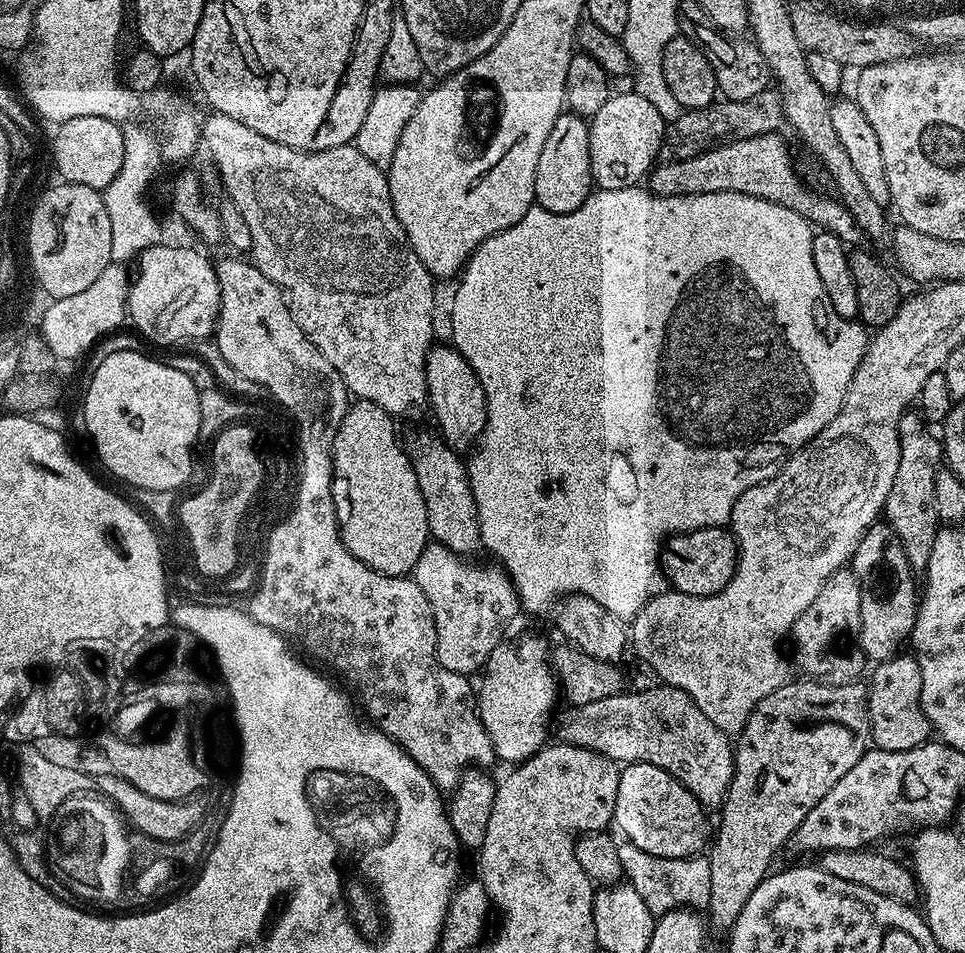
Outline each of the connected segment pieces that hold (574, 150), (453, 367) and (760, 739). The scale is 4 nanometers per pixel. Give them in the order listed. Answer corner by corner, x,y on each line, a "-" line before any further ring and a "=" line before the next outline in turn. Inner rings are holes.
565,110
554,122
550,135
542,145
542,155
538,157
538,170
534,178
535,203
554,214
570,214
584,207
593,188
588,120
=
439,344
429,348
424,356
428,387
427,407
432,408
436,415
436,424
440,427
437,428
439,436
456,452
464,454
480,439
486,426
486,398
482,382
478,382
470,362
462,358
455,346
=
789,679
781,688
774,690
774,694
762,698
735,737
732,784
719,809
720,829
717,832
715,829
710,844
712,854
707,857
710,864
710,898
706,916
713,929
732,929
750,894
754,894
754,890
758,890
758,886
769,876
776,851
791,841
802,818
806,818
806,814
810,814
810,810
814,810
826,794
830,794
834,782
838,782
838,778
847,774
854,762
869,751
872,738
872,719
868,716
869,689
856,684
860,682
799,679

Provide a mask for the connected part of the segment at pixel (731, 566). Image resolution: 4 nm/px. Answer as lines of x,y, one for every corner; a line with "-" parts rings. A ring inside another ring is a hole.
727,527
699,528
693,532
668,537
660,549
660,569
664,571
667,583
683,596
713,596
722,591
736,573
737,555
736,538

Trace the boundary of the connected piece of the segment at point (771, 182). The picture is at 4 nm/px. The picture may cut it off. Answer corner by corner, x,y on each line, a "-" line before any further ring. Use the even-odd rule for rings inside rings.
771,132
761,136
748,137
745,140
734,139
719,143
715,148
706,149
696,156
684,159
673,159
671,162
657,163
646,180
649,192
656,196
693,196
694,194
718,194
719,192
737,192
754,198
762,198
774,202
778,206
786,206
794,210
803,220
817,229
834,234
845,246
856,246
861,243
862,233
854,218
844,209
839,199
828,196
819,196
811,192
806,185
800,184
800,176
792,165
792,156
788,153
788,144
783,140
780,132

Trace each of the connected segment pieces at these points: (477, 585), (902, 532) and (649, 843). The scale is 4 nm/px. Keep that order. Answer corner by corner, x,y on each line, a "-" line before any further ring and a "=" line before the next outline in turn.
430,542
422,550
422,554
418,558
418,562
414,569
414,578
418,582
418,586
422,586
422,594
426,594
426,602
430,602
430,610
434,614
434,626
436,627
436,657
438,658
438,662
446,670
454,670
454,674
462,674
466,677
471,677
473,675
472,672
479,673
481,669
483,669
484,664
490,658
492,651
505,639
506,633
504,633
504,631
507,630
508,623
510,623
516,615
521,615
522,612
520,595
516,593
516,587
512,585
512,579
508,577
507,572
505,572
503,568
492,562
482,565
481,568
472,563
476,562
469,562
465,557
451,552
446,546
=
909,410
898,422
900,431
900,457
898,474
894,474
894,486
884,503
883,519
906,550
906,558
913,570
923,570
930,558
934,538
938,531
938,517
934,502
934,478
942,464
942,444
927,432
926,421
919,411
=
632,763
621,769
613,823
629,843
644,852
672,859
699,855
710,840
705,812
705,805
661,767

